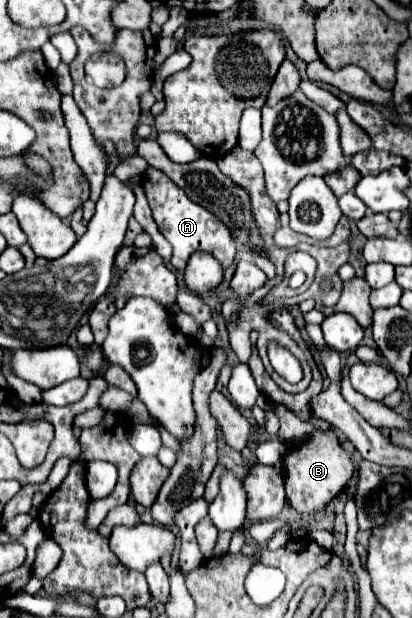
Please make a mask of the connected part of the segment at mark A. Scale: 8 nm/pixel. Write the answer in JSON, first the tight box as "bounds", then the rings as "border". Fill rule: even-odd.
{"bounds":[143,168,235,272],"border":[[[147,168],[143,174],[143,188],[147,192],[149,204],[151,204],[151,212],[153,212],[153,220],[159,228],[159,232],[167,238],[167,242],[173,248],[171,254],[171,266],[179,272],[183,272],[183,268],[187,266],[187,262],[193,252],[211,252],[223,268],[229,268],[233,264],[235,258],[235,242],[233,236],[229,232],[229,228],[219,222],[215,216],[211,216],[205,208],[193,204],[187,194],[173,184],[161,170],[155,168]],[[217,240],[217,242],[211,242]]]}

